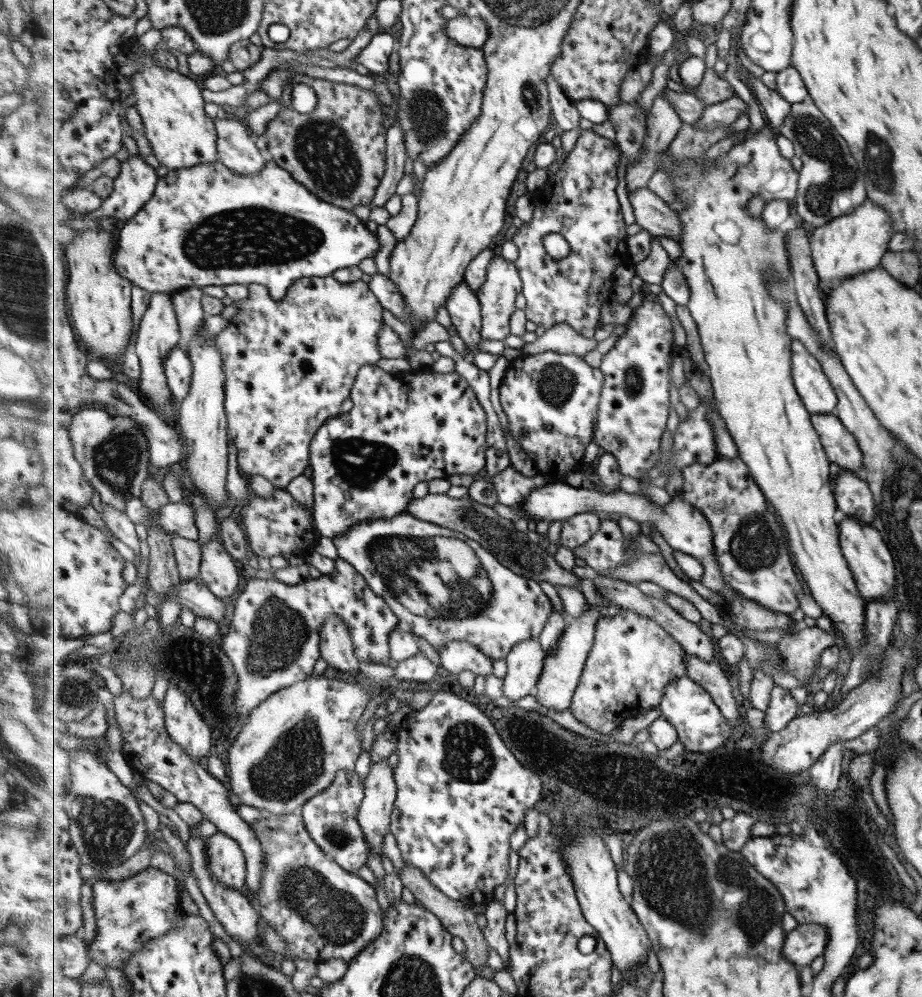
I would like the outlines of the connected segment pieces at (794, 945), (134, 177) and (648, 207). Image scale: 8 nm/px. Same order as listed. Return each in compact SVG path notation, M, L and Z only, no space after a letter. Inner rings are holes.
M799 924L788 934L785 957L799 968L810 966L811 961L822 954L827 942L827 931L820 924Z
M141 154L129 155L126 161L117 165L121 167L121 171L114 179L113 192L109 198L104 199L99 210L87 214L89 218L108 216L124 223L141 212L154 197L161 178Z
M627 187L627 196L633 208L635 222L642 229L655 236L682 240L684 230L680 212L674 211L659 194L647 187L637 190Z

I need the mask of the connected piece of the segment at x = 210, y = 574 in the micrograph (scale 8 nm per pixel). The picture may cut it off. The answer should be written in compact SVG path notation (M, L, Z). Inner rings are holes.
M219 532L210 542L201 546L200 579L222 600L231 598L244 585L238 563L223 549Z

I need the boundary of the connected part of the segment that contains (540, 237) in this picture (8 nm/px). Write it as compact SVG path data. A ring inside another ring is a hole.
M592 129L581 130L575 147L552 177L551 192L545 192L543 203L535 203L531 221L510 232L509 237L519 250L515 263L522 275L526 318L536 325L548 329L555 324L567 322L582 336L594 338L595 330L601 326L601 308L615 296L616 271L624 264L633 264L630 236L627 234L627 224L617 196L619 156L622 155L615 141L595 134ZM549 233L562 234L569 242L571 252L567 258L556 259L547 252L544 236Z

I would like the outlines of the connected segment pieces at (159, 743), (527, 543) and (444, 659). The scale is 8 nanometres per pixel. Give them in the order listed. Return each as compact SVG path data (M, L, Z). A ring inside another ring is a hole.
M107 673L104 677L108 679L107 685L115 694L115 712L118 724L108 724L102 738L107 742L107 749L121 752L124 760L130 768L139 772L148 781L157 782L161 787L175 794L180 801L189 802L199 807L206 815L207 821L213 823L217 830L231 836L241 845L246 856L247 882L256 897L261 888L262 870L264 867L264 850L257 833L247 823L242 815L238 813L235 806L231 806L229 795L231 792L225 788L225 784L217 778L213 778L201 764L199 759L193 759L183 751L182 746L175 742L166 727L166 714L163 703L159 704L153 696L147 698L135 698L132 692L123 688L119 676Z
M427 493L424 497L414 498L411 501L408 512L417 516L421 520L432 522L462 532L465 536L472 538L482 544L485 549L489 550L503 566L507 566L515 572L527 578L532 578L537 582L549 582L553 586L572 586L580 589L580 578L570 570L563 568L561 563L551 556L545 548L539 544L531 542L525 532L515 528L514 520L502 518L495 512L493 507L481 504L473 499L450 498L446 493L431 494Z
M454 640L436 651L443 668L455 675L470 670L476 675L489 676L495 670L493 659L468 642Z

